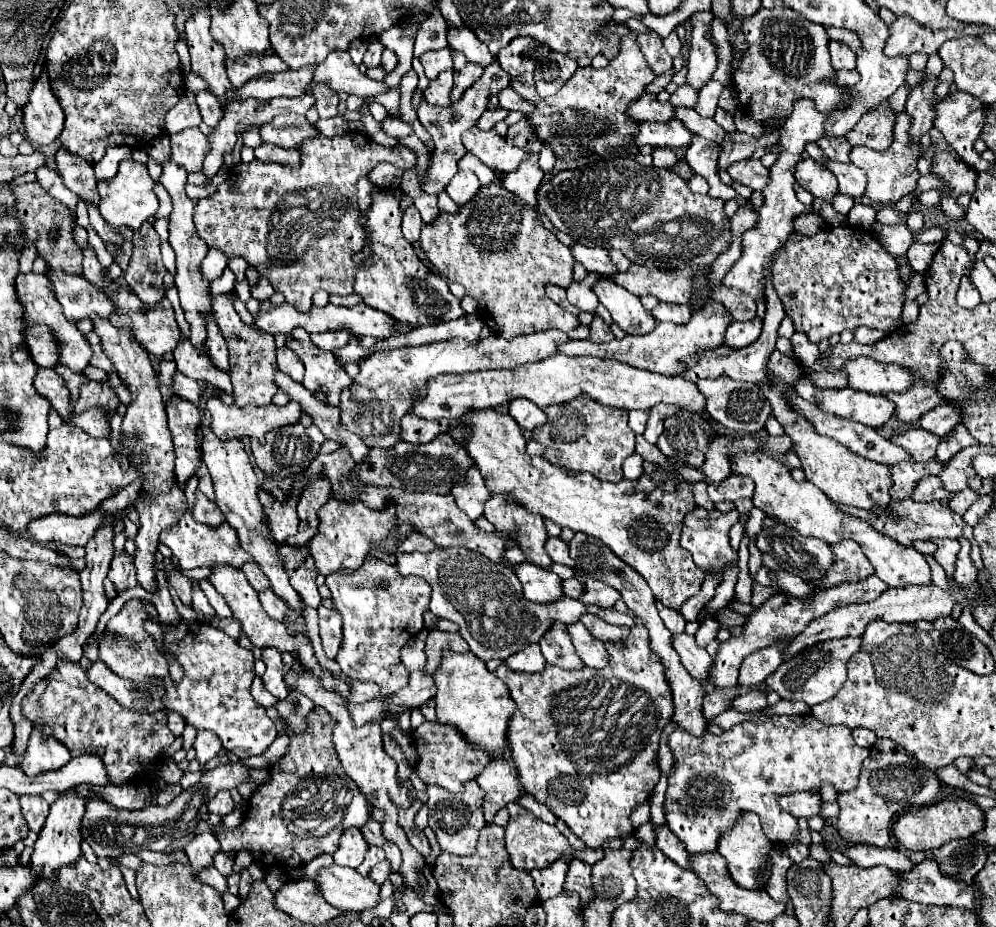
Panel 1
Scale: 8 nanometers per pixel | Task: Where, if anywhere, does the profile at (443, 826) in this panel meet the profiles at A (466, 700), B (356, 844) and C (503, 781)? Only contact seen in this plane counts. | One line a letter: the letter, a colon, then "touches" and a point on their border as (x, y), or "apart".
A: apart
B: apart
C: touches (482, 800)

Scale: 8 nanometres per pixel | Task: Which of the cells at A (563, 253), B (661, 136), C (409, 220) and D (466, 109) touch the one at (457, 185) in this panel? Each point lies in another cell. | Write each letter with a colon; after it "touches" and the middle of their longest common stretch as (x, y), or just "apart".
A: touches (471, 197)
B: apart
C: apart
D: touches (450, 180)

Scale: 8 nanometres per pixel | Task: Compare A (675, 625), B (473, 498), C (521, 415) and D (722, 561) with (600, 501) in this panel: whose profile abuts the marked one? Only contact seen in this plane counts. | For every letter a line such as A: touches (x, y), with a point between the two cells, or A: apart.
A: touches (666, 606)
B: touches (483, 480)
C: touches (515, 421)
D: touches (687, 549)

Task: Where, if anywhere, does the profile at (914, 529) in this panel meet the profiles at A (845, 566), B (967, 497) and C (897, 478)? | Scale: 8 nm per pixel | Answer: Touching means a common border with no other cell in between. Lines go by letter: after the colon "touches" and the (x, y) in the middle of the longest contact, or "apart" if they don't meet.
A: apart
B: touches (954, 512)
C: touches (900, 500)

